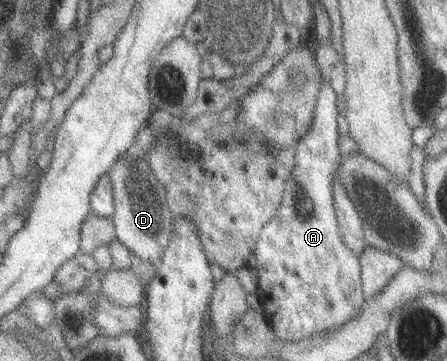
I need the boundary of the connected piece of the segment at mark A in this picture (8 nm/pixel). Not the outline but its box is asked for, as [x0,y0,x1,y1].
[252,81,365,341]

